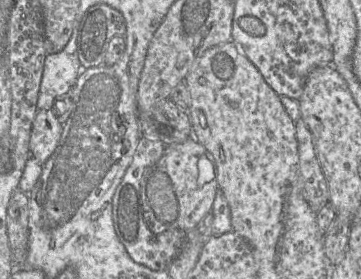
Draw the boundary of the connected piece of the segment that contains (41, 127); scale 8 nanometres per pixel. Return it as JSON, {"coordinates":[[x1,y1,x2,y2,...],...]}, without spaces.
{"coordinates":[[52,109,38,110,31,130,30,156,43,165,56,150,62,129,63,124]]}

